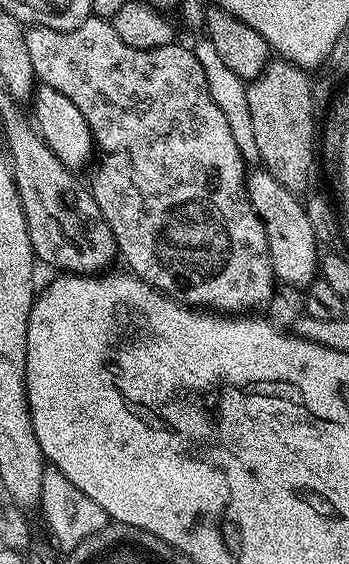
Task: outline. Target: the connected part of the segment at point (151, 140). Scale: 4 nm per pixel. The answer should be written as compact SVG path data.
M86 19L80 27L72 31L58 31L48 27L26 28L25 42L29 47L30 60L35 70L35 78L42 86L57 89L57 93L65 93L77 109L81 109L81 117L91 130L91 137L95 140L95 151L98 152L99 168L95 176L89 179L89 190L91 196L97 201L105 221L115 238L115 246L121 259L124 259L126 266L132 275L143 279L156 291L176 299L179 303L185 303L188 307L206 309L216 313L238 315L240 313L255 313L267 302L276 298L275 270L271 268L269 247L263 229L263 223L257 217L249 197L247 196L248 168L237 149L236 139L225 119L225 115L217 107L213 96L209 93L208 82L205 79L205 72L201 67L201 61L195 56L190 46L182 47L179 41L158 47L157 49L133 49L133 45L125 45L121 37L117 37L117 29L113 29L110 21L105 19Z

